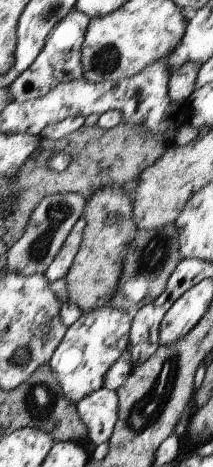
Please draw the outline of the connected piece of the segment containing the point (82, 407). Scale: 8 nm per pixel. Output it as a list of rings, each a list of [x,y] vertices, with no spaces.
[[[103,386],[90,397],[75,404],[75,408],[88,428],[88,442],[97,447],[108,442],[118,422],[119,398],[117,391]]]

